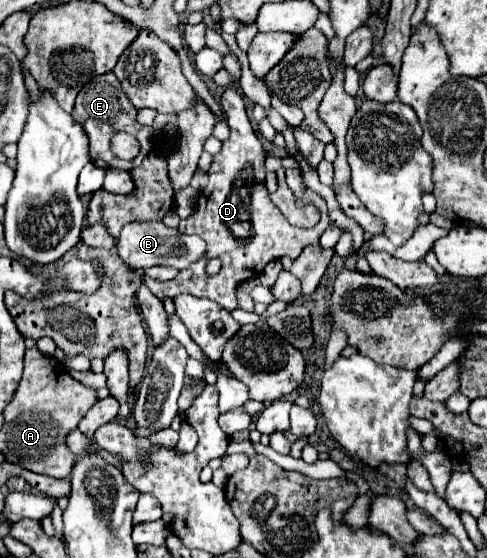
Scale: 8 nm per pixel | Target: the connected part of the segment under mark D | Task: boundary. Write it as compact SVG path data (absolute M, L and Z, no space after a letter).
M228 53L224 57L224 69L230 73L232 83L226 87L220 105L226 113L228 125L230 125L230 137L222 143L222 151L214 155L210 171L208 171L208 185L202 191L204 199L198 199L196 211L180 221L178 231L186 235L200 235L206 241L206 257L220 257L222 259L222 269L214 277L206 277L206 259L196 261L188 269L180 271L172 281L158 283L150 277L146 277L146 285L150 291L164 299L164 297L176 297L180 293L190 293L196 297L208 297L216 303L220 303L226 311L236 309L236 287L248 279L254 279L260 275L260 271L270 263L272 259L280 259L288 255L290 259L296 259L300 251L306 245L318 243L320 235L326 231L330 225L328 213L326 213L326 203L318 193L309 188L304 188L302 184L301 170L289 168L285 175L287 184L293 192L296 192L297 198L301 198L303 204L313 203L320 211L320 223L310 227L310 229L300 229L300 227L290 227L286 223L286 217L276 209L276 205L268 197L268 189L264 185L264 159L266 151L256 137L248 115L246 107L242 101L242 95L238 93L236 85L240 83L240 61L234 53Z

